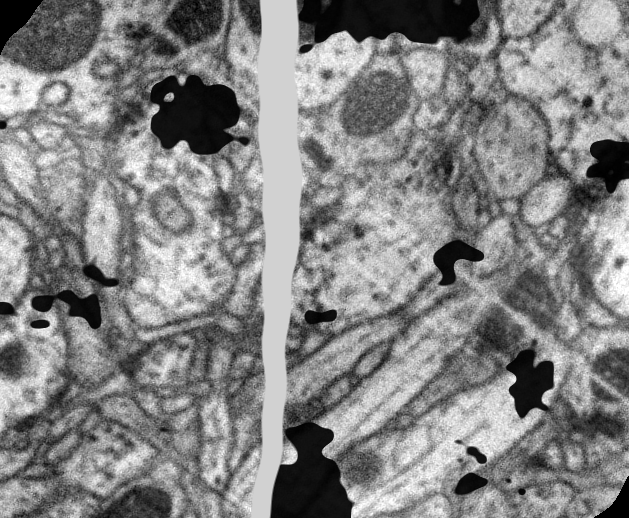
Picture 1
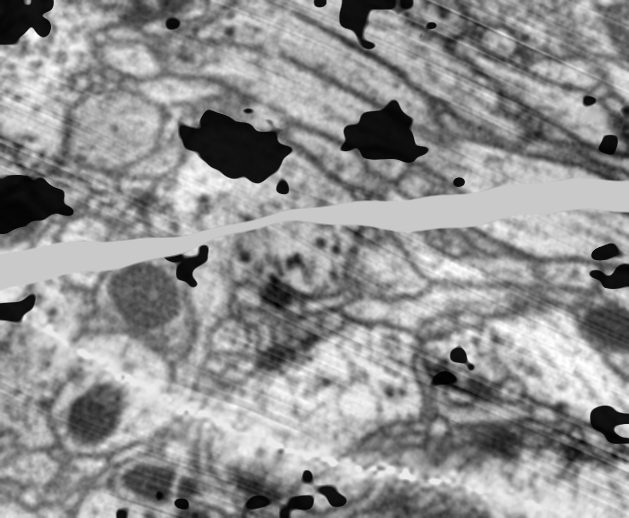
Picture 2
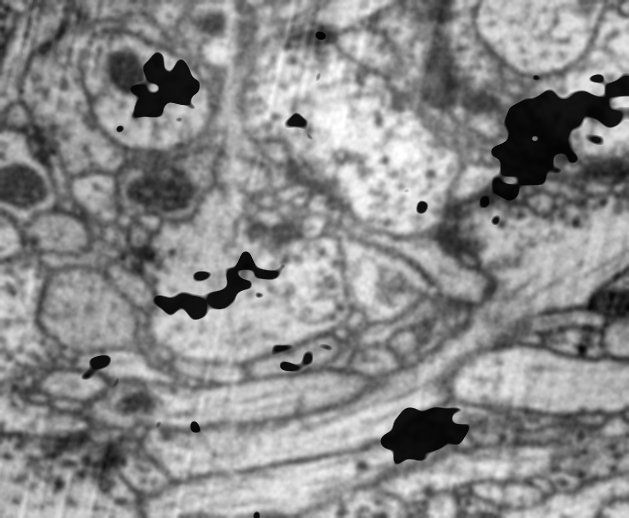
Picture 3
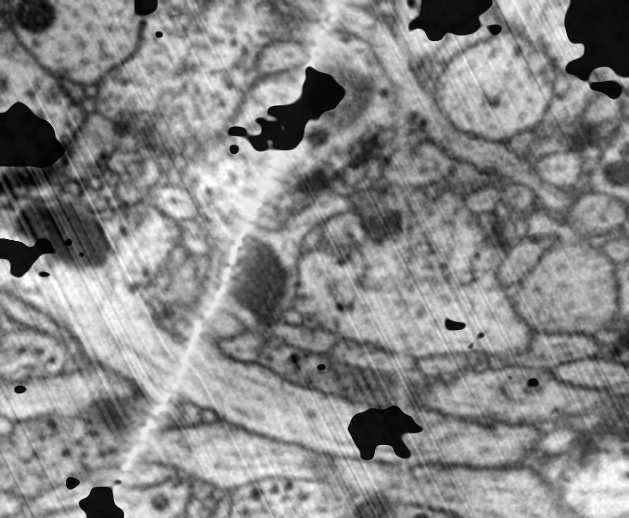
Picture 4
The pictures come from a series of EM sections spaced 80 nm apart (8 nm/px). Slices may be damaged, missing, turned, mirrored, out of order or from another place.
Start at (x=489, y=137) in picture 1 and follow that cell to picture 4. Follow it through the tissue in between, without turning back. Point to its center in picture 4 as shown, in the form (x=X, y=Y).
(x=574, y=290)

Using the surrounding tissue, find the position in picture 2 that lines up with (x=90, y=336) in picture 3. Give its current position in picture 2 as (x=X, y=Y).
(x=114, y=108)

